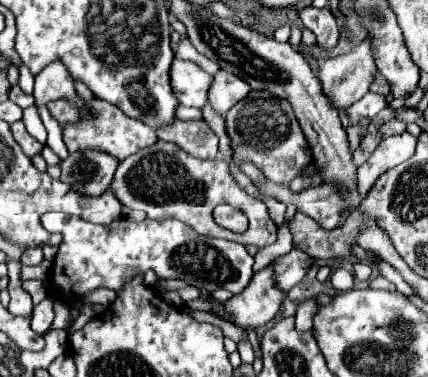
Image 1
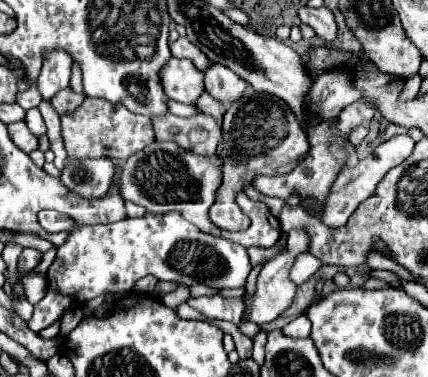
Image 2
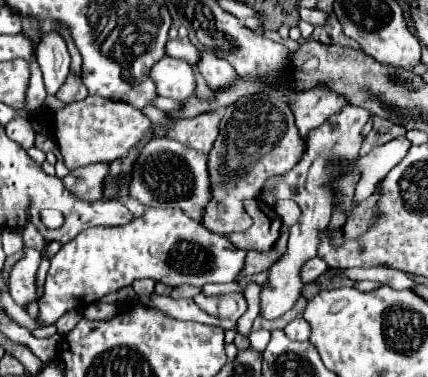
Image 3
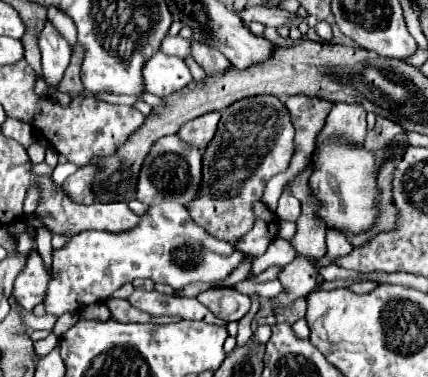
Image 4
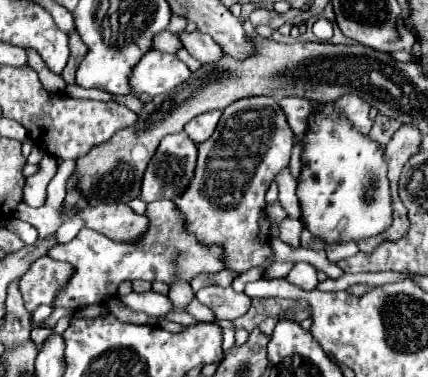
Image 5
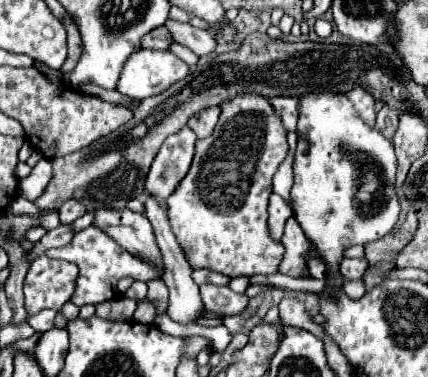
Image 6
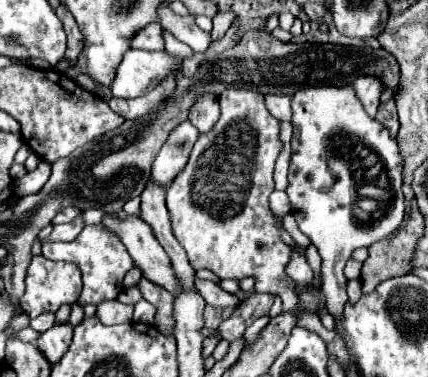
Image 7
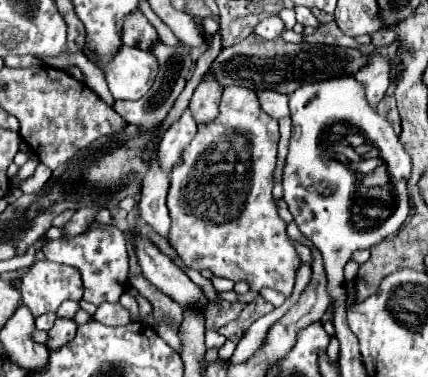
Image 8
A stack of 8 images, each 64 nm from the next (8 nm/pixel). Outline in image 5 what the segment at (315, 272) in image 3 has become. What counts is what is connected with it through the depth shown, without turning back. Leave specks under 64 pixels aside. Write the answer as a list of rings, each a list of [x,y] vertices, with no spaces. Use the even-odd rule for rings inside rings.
[[[336,242],[328,245],[326,254],[330,262],[338,262],[342,258],[350,258],[358,252],[356,242]]]

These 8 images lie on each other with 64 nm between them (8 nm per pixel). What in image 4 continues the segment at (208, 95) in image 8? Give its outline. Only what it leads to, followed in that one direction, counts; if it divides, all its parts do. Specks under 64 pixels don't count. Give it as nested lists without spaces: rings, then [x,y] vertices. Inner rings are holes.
[[[208,112],[204,116],[198,116],[196,120],[190,120],[190,122],[182,124],[178,136],[184,142],[188,142],[188,144],[192,144],[192,146],[196,146],[200,150],[204,150],[210,144],[212,136],[216,134],[218,120],[220,120],[220,112]]]

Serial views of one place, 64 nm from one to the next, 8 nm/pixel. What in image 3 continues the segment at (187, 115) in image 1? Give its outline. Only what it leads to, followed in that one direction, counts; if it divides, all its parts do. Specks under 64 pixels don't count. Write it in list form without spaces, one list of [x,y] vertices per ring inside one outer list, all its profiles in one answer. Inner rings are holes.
[[[157,96],[153,105],[158,109],[167,112],[172,110],[179,110],[182,107],[182,102]]]

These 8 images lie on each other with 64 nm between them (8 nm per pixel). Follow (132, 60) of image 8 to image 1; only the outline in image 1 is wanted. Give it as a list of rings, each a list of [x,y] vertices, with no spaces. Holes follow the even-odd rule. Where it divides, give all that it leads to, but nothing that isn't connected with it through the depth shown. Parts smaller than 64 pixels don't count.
[[[174,58],[170,68],[172,88],[184,106],[204,108],[208,102],[208,88],[212,86],[212,76],[200,70],[196,64]]]

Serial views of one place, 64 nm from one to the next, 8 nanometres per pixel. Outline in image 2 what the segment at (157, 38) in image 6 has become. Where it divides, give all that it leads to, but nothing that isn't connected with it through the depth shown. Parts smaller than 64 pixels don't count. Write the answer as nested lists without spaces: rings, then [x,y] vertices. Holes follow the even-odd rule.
[[[184,36],[184,38],[178,38],[176,42],[172,42],[172,44],[170,44],[170,52],[172,52],[174,58],[188,58],[188,60],[192,60],[192,62],[196,64],[196,68],[202,70],[202,72],[212,66],[212,62],[208,60],[208,56],[204,56],[204,54],[200,52],[200,48],[192,46],[186,36]]]

